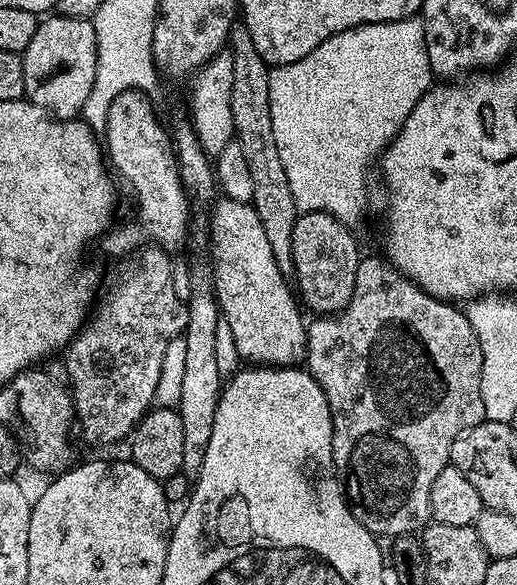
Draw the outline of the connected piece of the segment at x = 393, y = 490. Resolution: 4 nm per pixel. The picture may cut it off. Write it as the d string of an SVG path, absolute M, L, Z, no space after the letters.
M361 257L358 264L358 276L354 276L354 296L344 310L331 316L316 316L307 323L308 353L306 369L322 388L326 404L332 417L332 459L336 461L336 473L342 479L342 490L348 499L356 519L372 534L383 536L388 540L397 534L411 534L419 531L429 521L428 505L430 488L438 477L438 472L450 464L452 445L462 432L485 421L482 408L482 380L484 379L484 357L478 344L478 336L470 324L467 313L459 305L443 301L428 294L412 279L397 270L391 262L380 258Z

